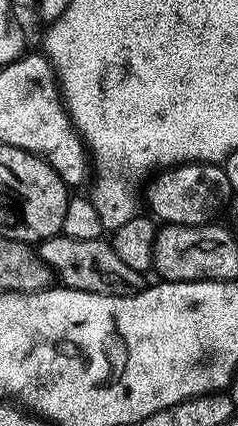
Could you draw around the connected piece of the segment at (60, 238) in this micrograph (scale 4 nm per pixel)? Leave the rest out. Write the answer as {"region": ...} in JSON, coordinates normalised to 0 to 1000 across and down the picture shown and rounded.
{"region":[[[252,547],[227,559],[185,561],[155,580],[155,589],[227,636],[231,655],[286,681],[387,685],[437,695],[521,695],[605,681],[622,669],[618,646],[571,629],[538,629],[538,620],[521,620],[521,610],[487,601],[475,575],[429,559],[303,563],[286,552]]]}

